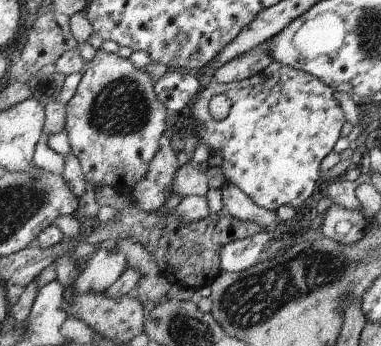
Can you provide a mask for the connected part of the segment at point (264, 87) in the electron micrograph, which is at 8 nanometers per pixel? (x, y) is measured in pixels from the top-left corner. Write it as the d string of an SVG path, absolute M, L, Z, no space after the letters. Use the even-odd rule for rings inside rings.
M273 60L267 67L260 73L255 74L253 77L245 78L236 82L231 82L228 84L219 84L217 82L213 82L211 79L207 78L205 81L205 87L201 93L199 93L199 98L195 99L190 105L190 117L195 119L195 123L199 125L196 136L201 141L201 144L207 145L211 152L220 152L222 156L221 167L223 171L223 175L225 175L227 181L231 181L231 183L235 183L241 191L245 192L245 195L259 205L259 207L263 207L265 209L270 209L271 211L277 210L281 205L288 205L291 207L300 206L311 193L313 193L313 189L315 189L315 185L317 185L317 179L322 177L321 171L319 171L319 167L321 167L321 161L333 151L333 145L339 141L339 135L341 135L341 129L343 129L343 125L345 125L345 117L343 117L343 109L339 107L339 103L335 101L335 97L333 97L333 89L331 86L325 85L324 82L320 80L320 78L313 77L312 74L308 74L307 72L295 69L293 66L285 65L283 62L278 62ZM213 95L226 95L231 99L231 108L229 114L225 119L217 121L209 112L209 100Z

